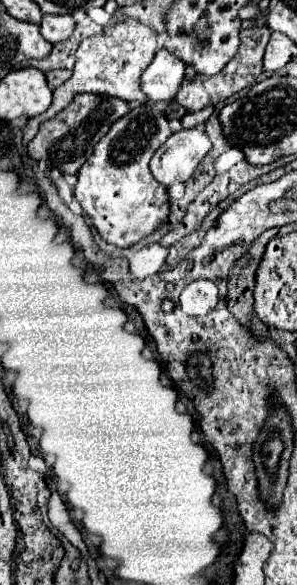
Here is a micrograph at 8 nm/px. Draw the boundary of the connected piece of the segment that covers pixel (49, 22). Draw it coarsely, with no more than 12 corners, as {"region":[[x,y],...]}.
{"region":[[44,16],[42,36],[56,44],[74,32],[72,16]]}

